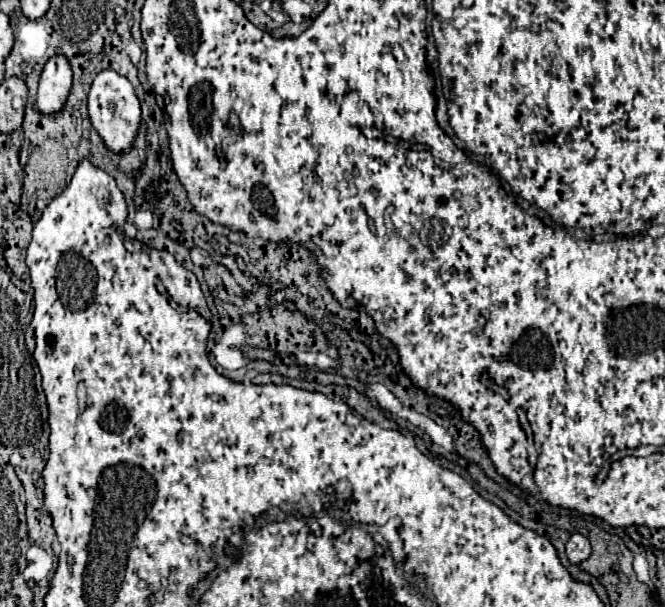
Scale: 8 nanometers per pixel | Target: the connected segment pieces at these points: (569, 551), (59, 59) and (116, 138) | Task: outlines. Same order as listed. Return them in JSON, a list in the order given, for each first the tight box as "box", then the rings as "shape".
[{"box":[566,534,592,564],"shape":[[[572,534],[572,538],[568,540],[566,544],[566,556],[572,564],[582,564],[588,556],[590,556],[592,548],[590,548],[590,542],[586,536],[582,534]]]},{"box":[36,56,72,114],"shape":[[[52,56],[40,76],[40,88],[36,104],[40,112],[52,114],[62,110],[72,86],[72,68],[66,56]]]},{"box":[88,70,140,152],"shape":[[[102,70],[94,78],[88,94],[88,114],[94,130],[100,134],[100,138],[112,152],[124,152],[132,146],[140,124],[140,102],[134,94],[132,84],[124,76],[114,70]]]}]

